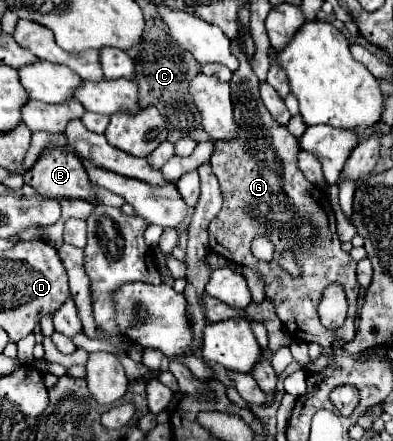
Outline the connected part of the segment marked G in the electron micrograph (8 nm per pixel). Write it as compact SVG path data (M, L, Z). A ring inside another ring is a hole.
M231 41L233 51L239 57L241 67L231 79L231 97L235 107L235 119L239 123L239 137L233 141L217 141L211 157L211 169L221 185L223 209L209 225L209 251L237 263L247 265L263 273L265 295L273 299L275 311L283 321L287 333L295 341L319 343L329 349L339 339L339 329L327 329L317 315L317 303L323 289L329 283L341 283L347 291L351 323L357 315L357 261L341 249L341 241L335 229L335 213L331 203L319 187L309 183L297 169L299 141L265 109L259 97L259 81L253 73L241 45ZM259 235L267 235L275 245L273 261L257 261L251 255L251 241ZM293 249L297 261L303 265L301 277L291 277L279 267L283 251Z

